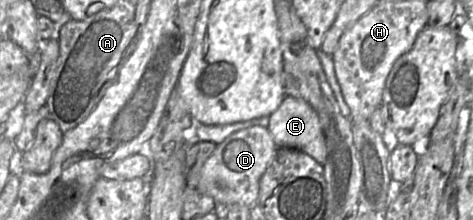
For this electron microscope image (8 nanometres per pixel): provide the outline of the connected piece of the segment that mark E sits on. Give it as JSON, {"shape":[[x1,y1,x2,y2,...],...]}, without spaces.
{"shape":[[286,95,281,105,269,116,268,130,278,147,297,148,323,165,327,150,319,117,304,99]]}

